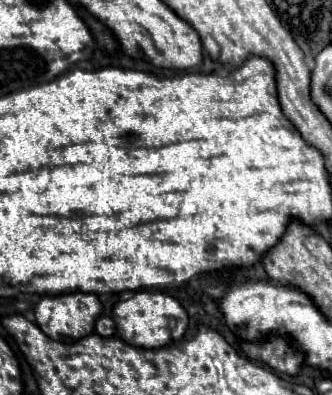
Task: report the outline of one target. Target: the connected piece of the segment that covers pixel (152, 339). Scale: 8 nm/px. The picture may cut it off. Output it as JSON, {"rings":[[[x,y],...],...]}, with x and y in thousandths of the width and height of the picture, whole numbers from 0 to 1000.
{"rings":[[[416,737],[398,752],[349,767],[337,787],[337,808],[349,818],[349,838],[361,858],[373,858],[386,873],[434,878],[434,884],[470,884],[518,863],[542,863],[566,823],[566,797],[542,777],[542,767],[488,737]]]}

